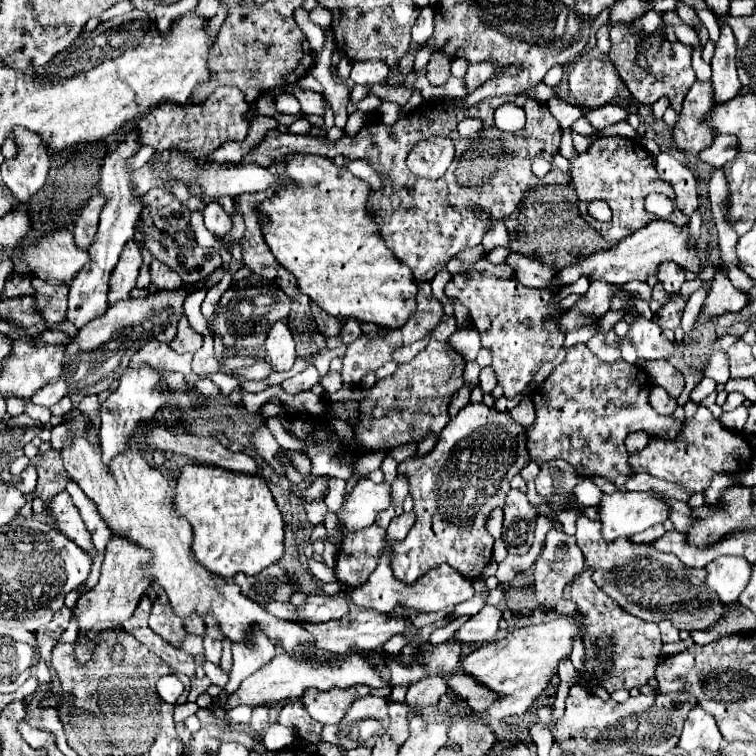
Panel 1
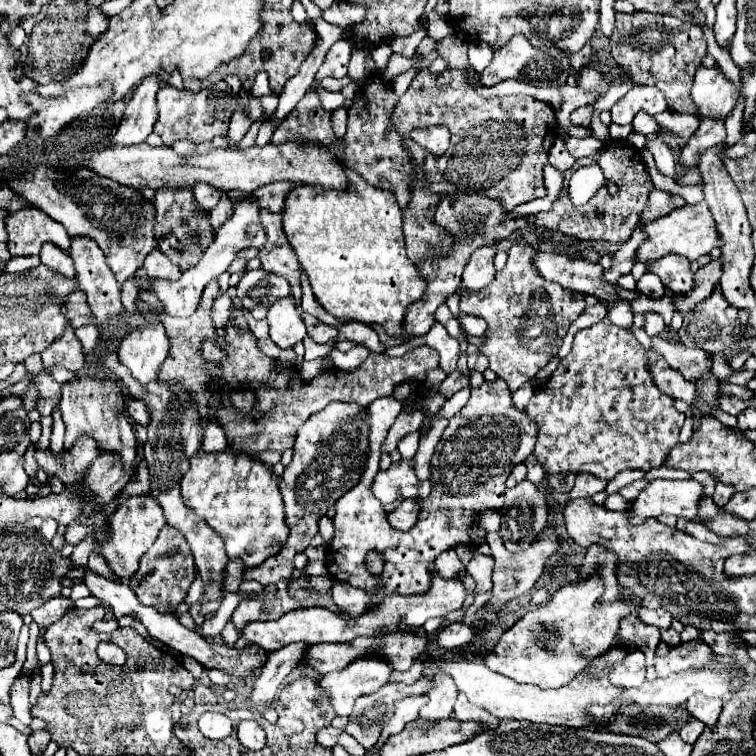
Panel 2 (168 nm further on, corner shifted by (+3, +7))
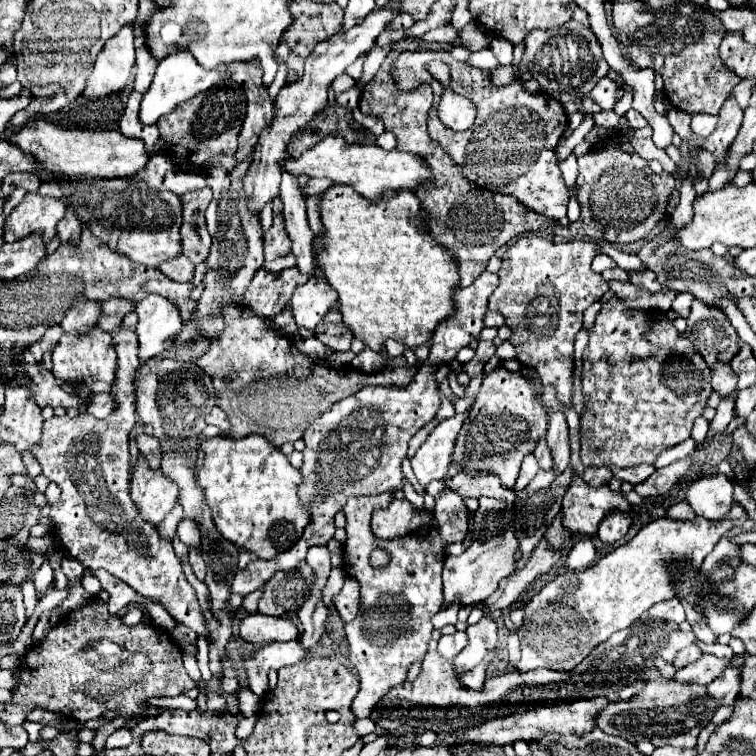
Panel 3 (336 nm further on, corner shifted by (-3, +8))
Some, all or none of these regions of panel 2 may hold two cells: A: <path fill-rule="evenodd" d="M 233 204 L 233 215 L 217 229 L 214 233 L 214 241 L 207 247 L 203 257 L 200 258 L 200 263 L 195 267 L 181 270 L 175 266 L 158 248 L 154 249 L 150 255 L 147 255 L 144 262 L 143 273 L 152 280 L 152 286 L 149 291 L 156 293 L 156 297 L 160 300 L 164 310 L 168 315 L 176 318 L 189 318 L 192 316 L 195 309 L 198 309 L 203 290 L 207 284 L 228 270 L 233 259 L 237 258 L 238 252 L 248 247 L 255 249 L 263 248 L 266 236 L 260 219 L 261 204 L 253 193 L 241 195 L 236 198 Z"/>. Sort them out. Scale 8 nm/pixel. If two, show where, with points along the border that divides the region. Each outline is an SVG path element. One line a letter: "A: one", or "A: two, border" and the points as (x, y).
A: two, border (183, 271), (177, 280), (167, 280), (165, 278), (151, 279)

